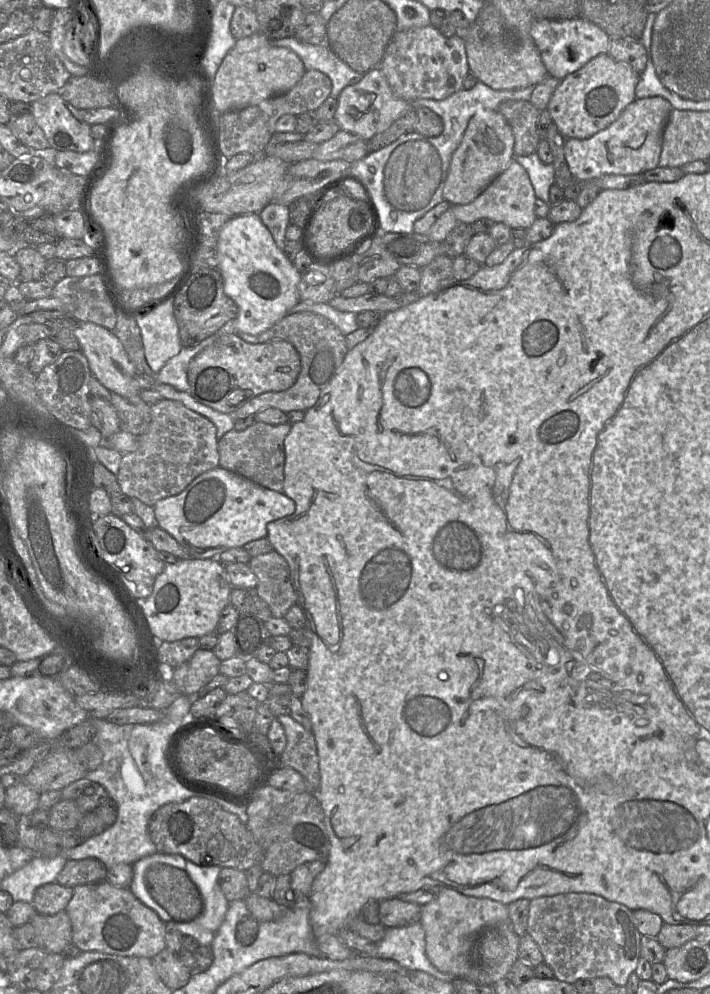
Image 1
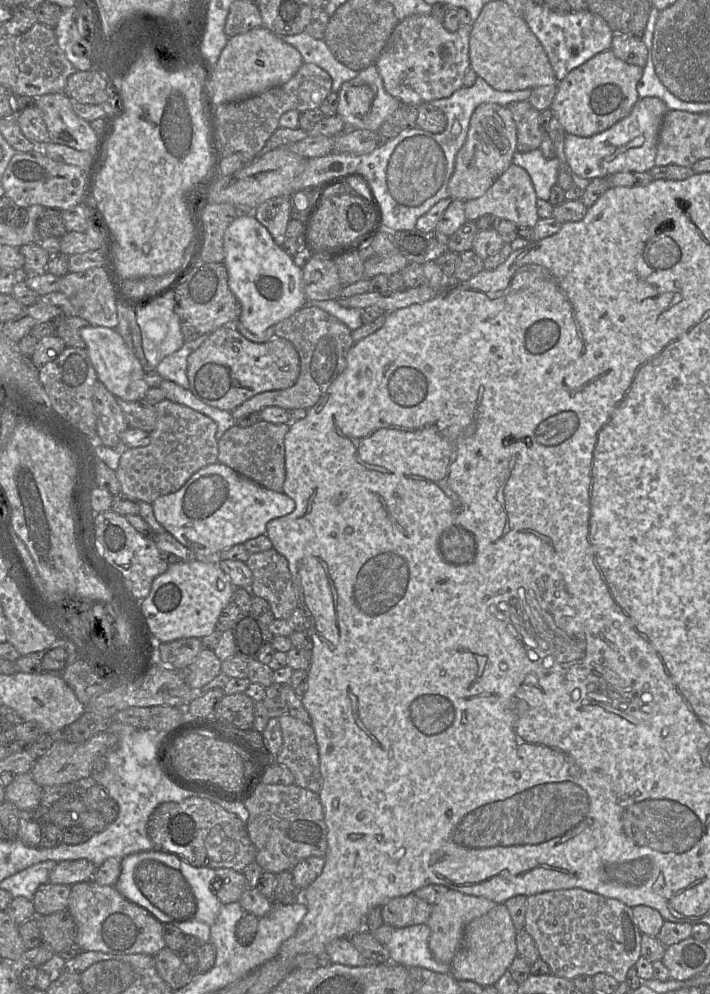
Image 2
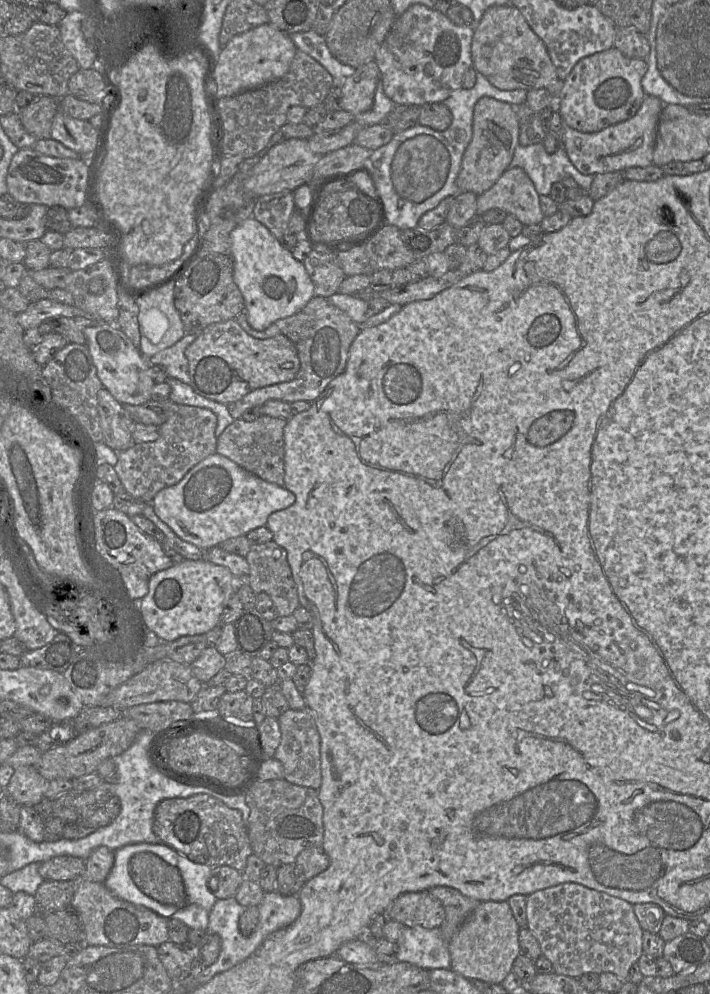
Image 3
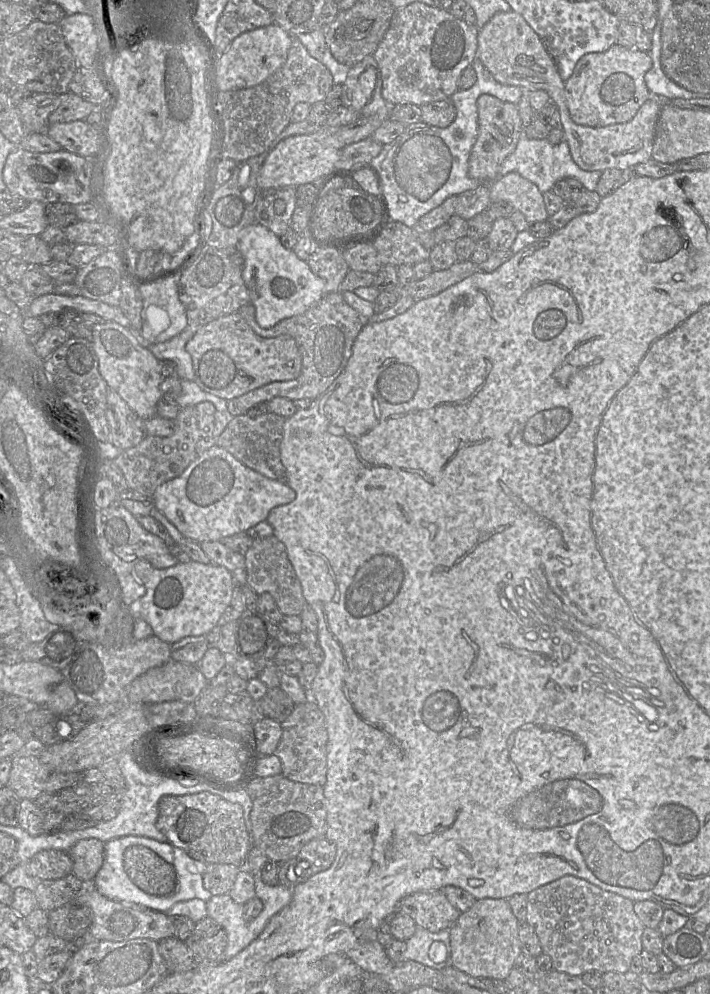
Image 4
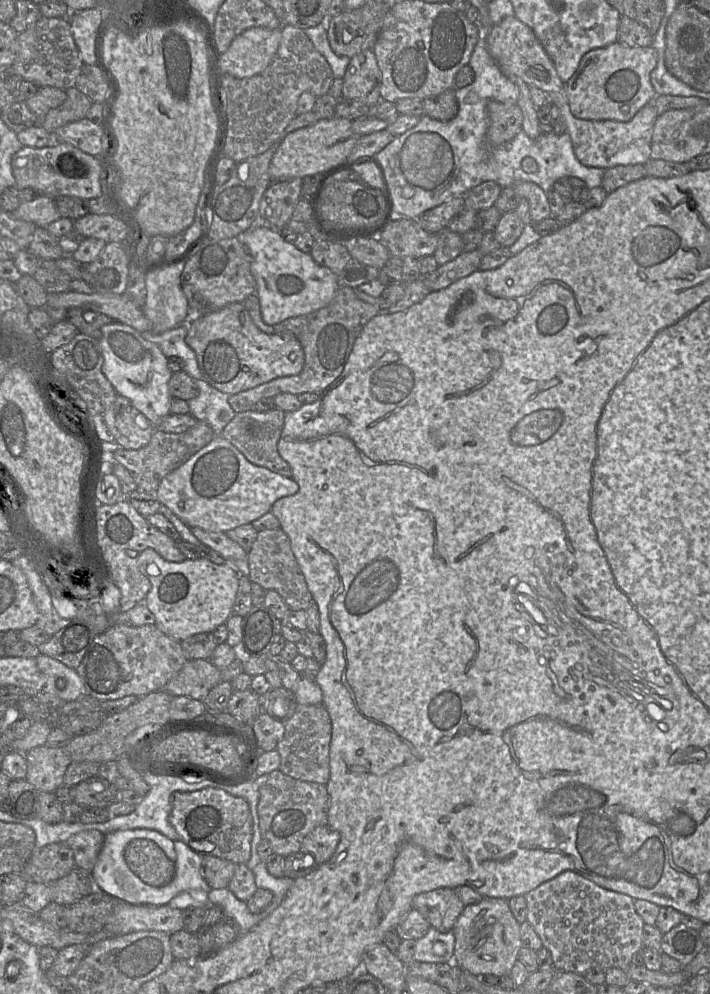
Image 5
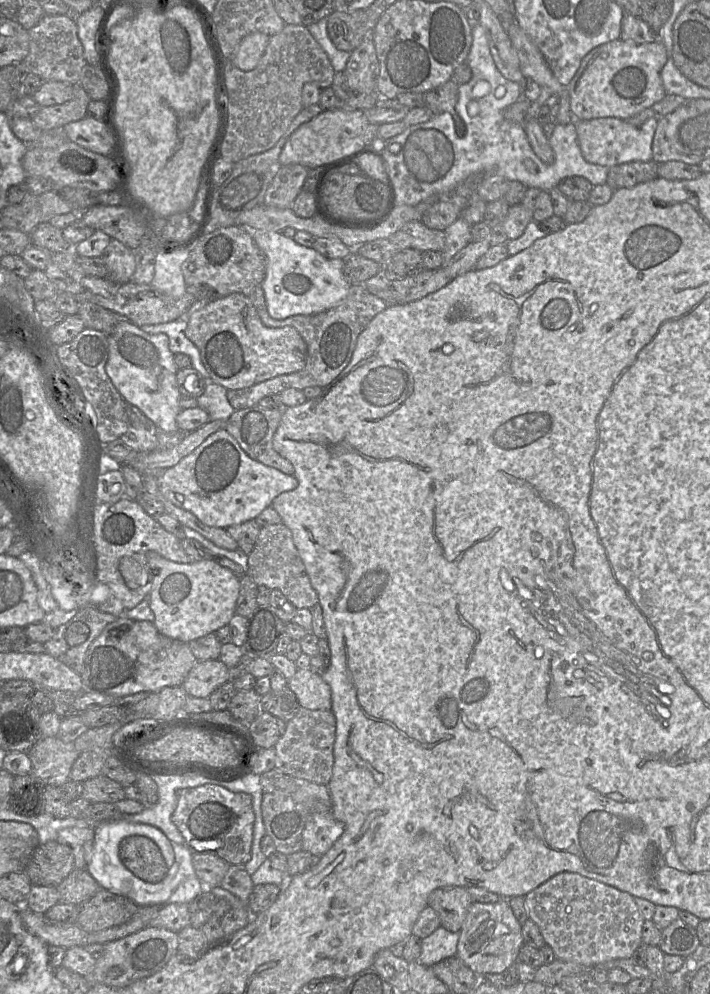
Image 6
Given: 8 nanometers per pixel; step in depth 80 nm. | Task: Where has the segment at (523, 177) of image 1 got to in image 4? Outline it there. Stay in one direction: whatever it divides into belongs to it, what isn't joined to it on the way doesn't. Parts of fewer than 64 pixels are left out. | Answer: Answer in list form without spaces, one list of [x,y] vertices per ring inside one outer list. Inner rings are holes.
[[[517,172],[498,177],[489,185],[490,201],[507,202],[521,212],[529,224],[548,220],[543,193]]]

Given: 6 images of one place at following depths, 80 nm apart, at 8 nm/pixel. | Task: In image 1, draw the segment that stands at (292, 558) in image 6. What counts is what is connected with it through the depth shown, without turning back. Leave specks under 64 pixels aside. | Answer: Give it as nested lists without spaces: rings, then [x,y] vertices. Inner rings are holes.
[[[273,549],[252,557],[248,564],[258,579],[257,595],[268,604],[273,617],[283,618],[297,601],[286,560]]]

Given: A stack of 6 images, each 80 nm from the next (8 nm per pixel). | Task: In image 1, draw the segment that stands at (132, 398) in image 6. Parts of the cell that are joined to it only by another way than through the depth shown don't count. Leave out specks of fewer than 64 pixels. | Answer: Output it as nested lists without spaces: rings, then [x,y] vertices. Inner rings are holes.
[[[82,322],[75,327],[74,335],[88,360],[92,376],[106,389],[123,397],[139,395],[141,389],[136,381],[136,369],[113,331],[92,322]]]

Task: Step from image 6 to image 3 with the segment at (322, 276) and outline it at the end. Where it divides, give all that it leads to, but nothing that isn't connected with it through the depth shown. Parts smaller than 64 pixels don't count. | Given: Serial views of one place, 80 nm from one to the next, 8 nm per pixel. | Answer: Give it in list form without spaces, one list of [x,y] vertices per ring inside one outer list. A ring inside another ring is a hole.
[[[252,216],[231,231],[230,255],[234,264],[233,279],[243,296],[248,323],[255,330],[265,330],[275,321],[297,313],[315,296],[304,263],[296,260],[268,228]]]

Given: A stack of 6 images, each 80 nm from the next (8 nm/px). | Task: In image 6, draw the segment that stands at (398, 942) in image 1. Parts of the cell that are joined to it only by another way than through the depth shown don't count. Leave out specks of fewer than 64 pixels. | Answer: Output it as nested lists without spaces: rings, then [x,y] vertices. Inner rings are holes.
[[[443,926],[421,941],[421,954],[418,961],[431,967],[443,959],[457,955],[459,932],[451,932]]]

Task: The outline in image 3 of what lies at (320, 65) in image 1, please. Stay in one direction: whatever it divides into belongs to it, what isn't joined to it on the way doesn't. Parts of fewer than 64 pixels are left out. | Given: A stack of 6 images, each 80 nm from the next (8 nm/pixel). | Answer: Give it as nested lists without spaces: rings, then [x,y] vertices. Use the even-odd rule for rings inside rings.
[[[310,30],[289,35],[297,49],[303,51],[320,63],[332,76],[333,86],[342,88],[347,77],[351,76],[356,68],[340,63],[329,51],[325,36]]]

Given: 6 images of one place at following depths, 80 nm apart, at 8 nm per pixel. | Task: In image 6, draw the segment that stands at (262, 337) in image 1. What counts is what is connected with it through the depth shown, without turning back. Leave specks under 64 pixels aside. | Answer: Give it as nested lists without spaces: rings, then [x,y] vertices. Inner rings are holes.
[[[261,285],[255,286],[245,294],[253,303],[262,323],[271,328],[290,326],[298,331],[307,345],[305,367],[294,373],[279,375],[253,386],[227,390],[226,396],[234,410],[252,407],[269,395],[280,394],[285,389],[303,390],[311,386],[326,387],[333,382],[349,364],[359,334],[370,321],[387,307],[381,298],[369,293],[362,285],[351,285],[348,295],[332,308],[310,315],[294,315],[282,320],[272,318],[266,307],[265,296]]]

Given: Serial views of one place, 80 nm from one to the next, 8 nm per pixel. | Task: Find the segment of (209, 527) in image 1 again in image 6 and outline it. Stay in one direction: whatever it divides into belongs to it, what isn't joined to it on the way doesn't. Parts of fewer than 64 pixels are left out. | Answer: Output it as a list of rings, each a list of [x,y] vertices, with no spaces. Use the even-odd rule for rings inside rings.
[[[225,428],[209,435],[194,451],[176,465],[159,472],[158,486],[163,496],[174,505],[194,514],[203,524],[224,528],[255,519],[270,506],[280,493],[298,486],[294,475],[289,475],[253,460]]]

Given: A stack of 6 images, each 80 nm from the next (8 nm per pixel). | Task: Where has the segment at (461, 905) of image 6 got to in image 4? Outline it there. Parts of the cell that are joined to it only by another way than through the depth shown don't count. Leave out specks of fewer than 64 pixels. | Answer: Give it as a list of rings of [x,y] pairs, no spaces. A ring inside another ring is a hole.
[[[441,890],[410,894],[399,902],[396,912],[410,916],[417,926],[431,932],[449,929],[461,914]]]

